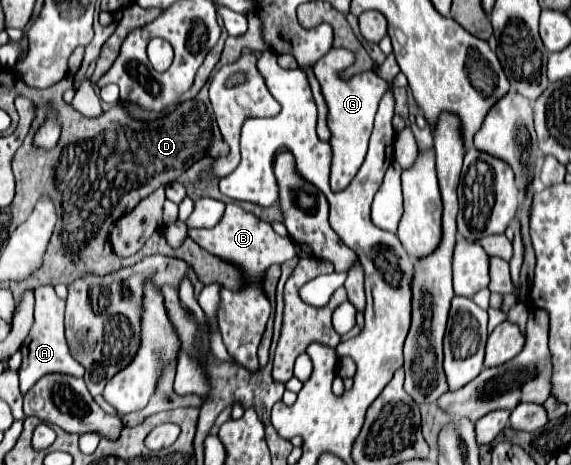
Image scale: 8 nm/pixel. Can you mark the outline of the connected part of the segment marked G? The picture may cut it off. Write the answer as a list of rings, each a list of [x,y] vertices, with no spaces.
[[[331,48],[317,64],[315,64],[315,78],[321,84],[323,96],[329,106],[329,130],[331,130],[331,148],[333,148],[333,164],[331,164],[331,188],[333,190],[343,190],[353,176],[357,174],[359,166],[363,164],[365,152],[369,138],[371,136],[375,112],[377,112],[379,102],[383,94],[389,90],[389,82],[377,76],[375,72],[363,72],[357,74],[351,80],[341,80],[339,72],[345,68],[343,66],[343,48]]]

